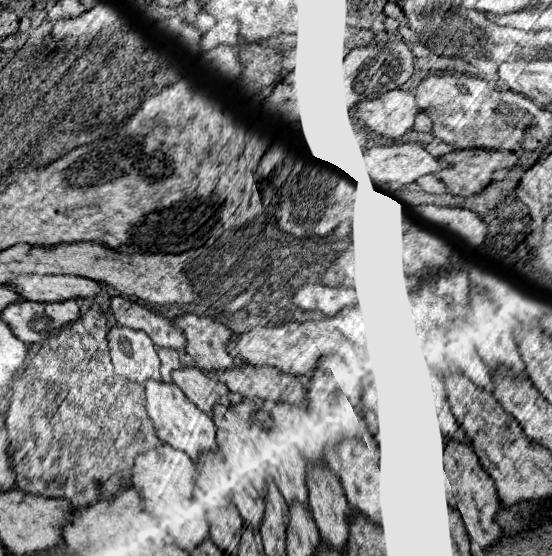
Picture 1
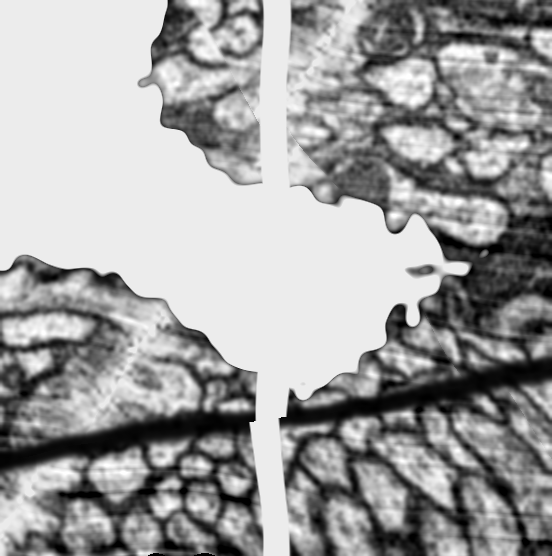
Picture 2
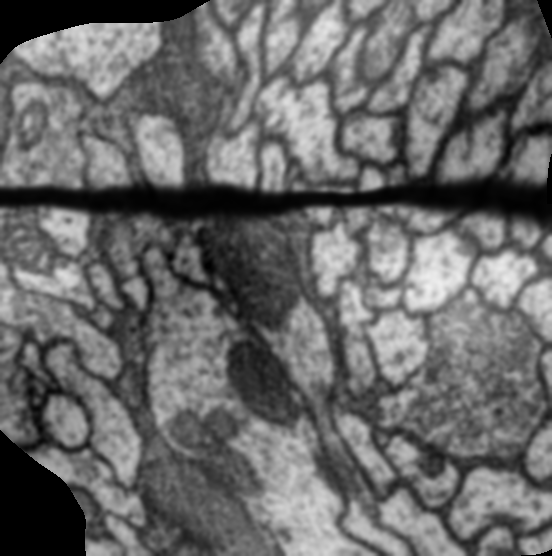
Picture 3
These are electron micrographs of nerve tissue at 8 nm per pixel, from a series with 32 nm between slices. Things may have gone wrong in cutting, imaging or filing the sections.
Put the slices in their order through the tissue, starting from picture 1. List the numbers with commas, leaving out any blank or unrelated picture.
1, 2, 3

